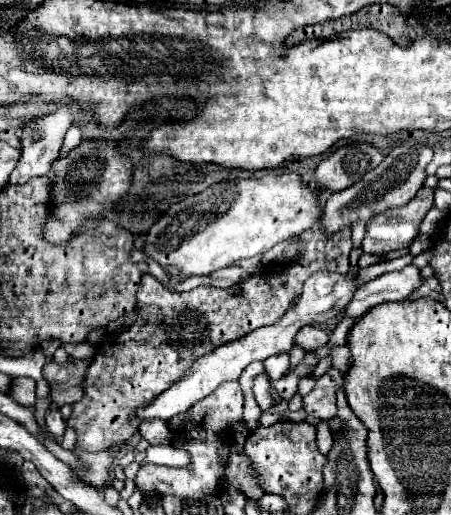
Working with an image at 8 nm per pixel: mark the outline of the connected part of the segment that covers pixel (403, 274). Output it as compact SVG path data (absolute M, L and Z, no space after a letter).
M408 265L402 271L394 271L394 273L384 273L356 291L354 299L350 301L348 315L356 319L374 305L386 301L402 301L408 295L412 295L416 289L420 289L422 283L424 277L420 275L420 267L416 265Z

